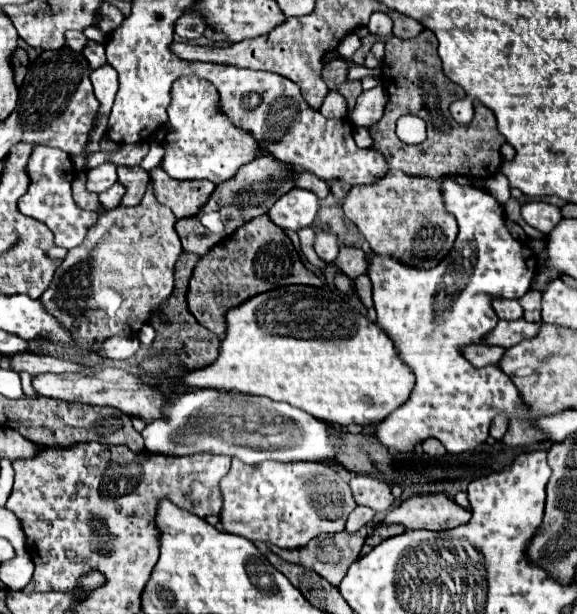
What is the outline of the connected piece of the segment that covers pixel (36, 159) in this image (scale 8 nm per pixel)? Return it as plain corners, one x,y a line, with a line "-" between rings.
38,146
38,150
34,150
28,160
28,172
30,172
30,186
26,194
18,200
18,210
24,216
44,222
52,230
58,246
70,250
82,244
88,228
96,222
98,212
84,210
74,202
72,188
70,188
74,180
74,166
72,166
70,156
60,152
58,148

